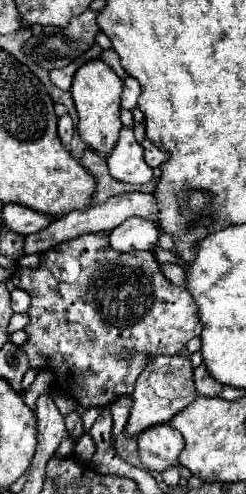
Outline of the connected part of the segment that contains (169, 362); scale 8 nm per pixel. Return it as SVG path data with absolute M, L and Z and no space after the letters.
M159 355L151 357L141 375L137 377L135 383L135 393L131 395L133 405L131 405L131 415L127 421L125 431L131 437L137 437L139 433L167 423L175 413L183 411L187 405L191 405L197 397L195 383L193 383L193 367L187 357L181 355Z

